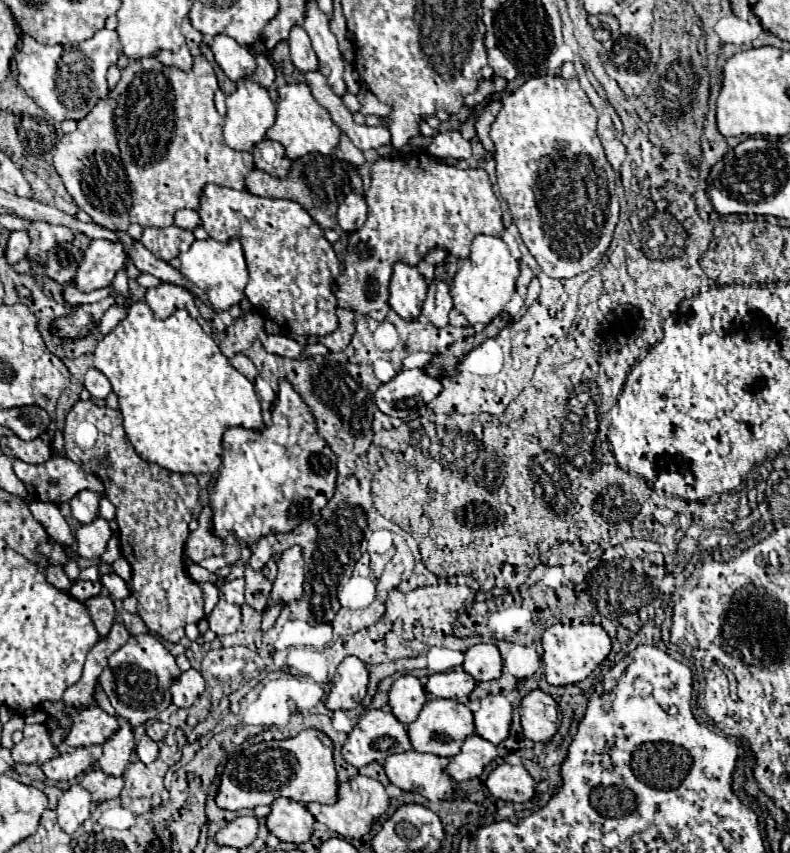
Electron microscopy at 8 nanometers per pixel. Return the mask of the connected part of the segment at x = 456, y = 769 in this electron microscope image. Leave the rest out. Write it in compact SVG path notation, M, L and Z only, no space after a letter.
M472 735L464 741L460 755L450 759L448 773L458 783L466 781L466 779L480 777L484 767L488 763L492 763L496 757L498 757L498 749L496 749L494 743L488 743L480 735Z

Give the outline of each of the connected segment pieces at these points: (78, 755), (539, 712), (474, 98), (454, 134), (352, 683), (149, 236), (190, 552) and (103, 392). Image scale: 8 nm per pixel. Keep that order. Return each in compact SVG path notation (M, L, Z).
M80 747L74 753L64 753L58 755L56 759L46 761L42 765L42 771L50 781L72 781L90 767L92 767L92 757L84 747Z
M534 689L524 697L520 715L524 735L538 743L550 741L560 727L558 703L540 689Z
M486 79L484 83L480 83L480 89L476 91L476 93L472 93L472 95L468 95L466 99L464 99L464 105L468 105L468 107L474 107L474 105L478 105L478 103L482 103L486 97L490 97L492 93L496 93L496 91L502 91L504 87L506 87L506 83L508 81L504 81L504 79L496 79L496 81L492 81L492 79Z
M446 131L432 137L428 153L438 159L470 159L472 147L470 141L460 135L460 131Z
M346 657L334 675L330 695L326 699L326 707L336 709L356 709L364 699L368 689L368 669L358 657Z
M176 225L156 229L156 227L146 227L142 233L140 243L156 257L162 261L170 261L178 257L178 253L186 251L194 243L192 231L184 231Z
M206 505L198 517L200 527L192 531L186 541L186 555L192 563L200 563L202 559L212 557L212 555L222 555L224 551L224 545L220 543L220 539L216 539L216 535L208 531L208 527L212 527L210 517L212 517L212 509Z
M94 367L88 369L88 373L86 373L86 377L84 377L84 387L90 391L90 395L92 395L94 399L106 399L108 393L112 391L108 377L106 377L102 371L94 369Z

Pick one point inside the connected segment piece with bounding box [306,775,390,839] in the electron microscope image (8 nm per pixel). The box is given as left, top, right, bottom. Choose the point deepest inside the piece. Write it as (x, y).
(362, 801)

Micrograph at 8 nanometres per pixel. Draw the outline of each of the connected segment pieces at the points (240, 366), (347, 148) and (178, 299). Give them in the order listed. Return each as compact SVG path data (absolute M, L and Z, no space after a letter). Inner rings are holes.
M238 353L238 355L234 355L234 357L230 359L230 363L232 363L232 365L234 365L246 379L250 379L250 381L254 381L254 379L258 377L258 371L256 371L254 363L252 363L246 355Z
M342 135L338 149L342 151L344 161L348 161L348 163L352 163L352 165L362 165L362 163L364 163L364 155L362 155L362 151L360 151L358 147L354 147L352 141L350 141L346 135Z
M160 283L154 289L146 291L146 303L150 305L150 309L154 311L156 319L166 319L170 317L176 309L186 309L190 313L190 317L198 317L198 309L194 305L192 295L178 287L178 285L170 285L170 283Z

